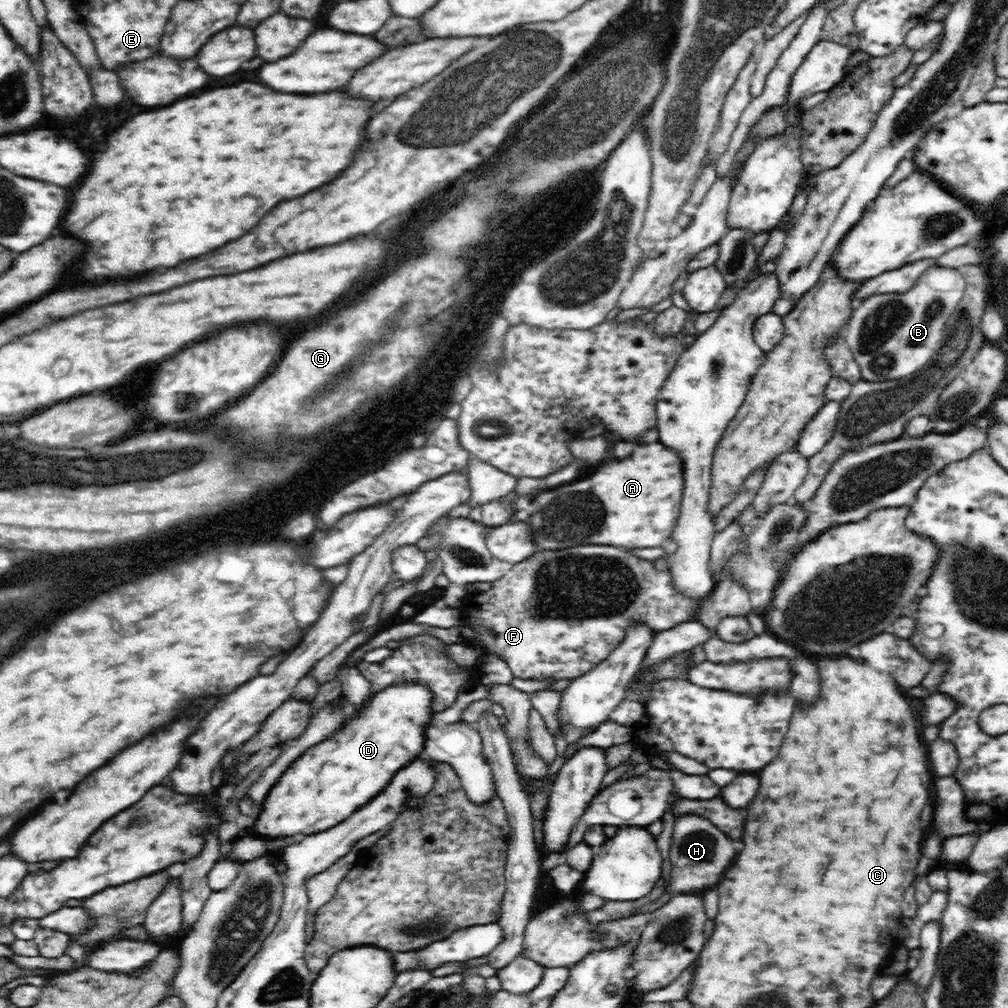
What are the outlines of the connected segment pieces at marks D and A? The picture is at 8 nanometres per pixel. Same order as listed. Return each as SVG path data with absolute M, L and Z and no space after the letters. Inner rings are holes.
M416 683L389 686L388 690L376 693L376 698L364 702L363 708L338 730L338 734L334 734L332 740L324 740L322 746L314 746L282 774L280 782L270 790L270 796L264 802L264 808L254 824L254 834L264 838L280 838L296 834L308 836L330 830L336 824L350 818L384 791L397 770L421 756L425 743L425 728L431 724L430 718L433 715L430 703L431 694L426 686Z
M648 442L648 444L636 444L636 449L630 458L626 460L610 460L606 462L604 466L600 466L590 478L586 480L580 480L576 484L570 484L570 486L560 485L560 488L547 489L542 491L530 502L527 503L528 506L534 506L534 512L530 516L530 528L531 537L535 542L536 546L539 546L540 550L560 550L565 548L572 548L576 546L584 545L610 545L610 546L620 546L621 548L656 548L664 546L671 538L673 530L675 529L676 523L678 522L679 514L681 513L681 496L684 490L684 482L680 482L680 466L676 466L676 458L672 458L672 454L668 454L668 450L664 450L664 445L660 442Z

